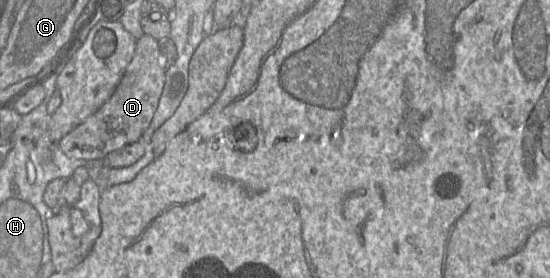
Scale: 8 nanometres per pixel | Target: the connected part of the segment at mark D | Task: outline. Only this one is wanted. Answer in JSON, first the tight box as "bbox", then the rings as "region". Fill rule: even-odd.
{"bbox":[58,34,165,160],"region":[[[144,34],[136,41],[134,56],[110,99],[58,142],[63,153],[69,158],[102,160],[109,153],[139,141],[158,107],[165,71],[158,40]]]}

